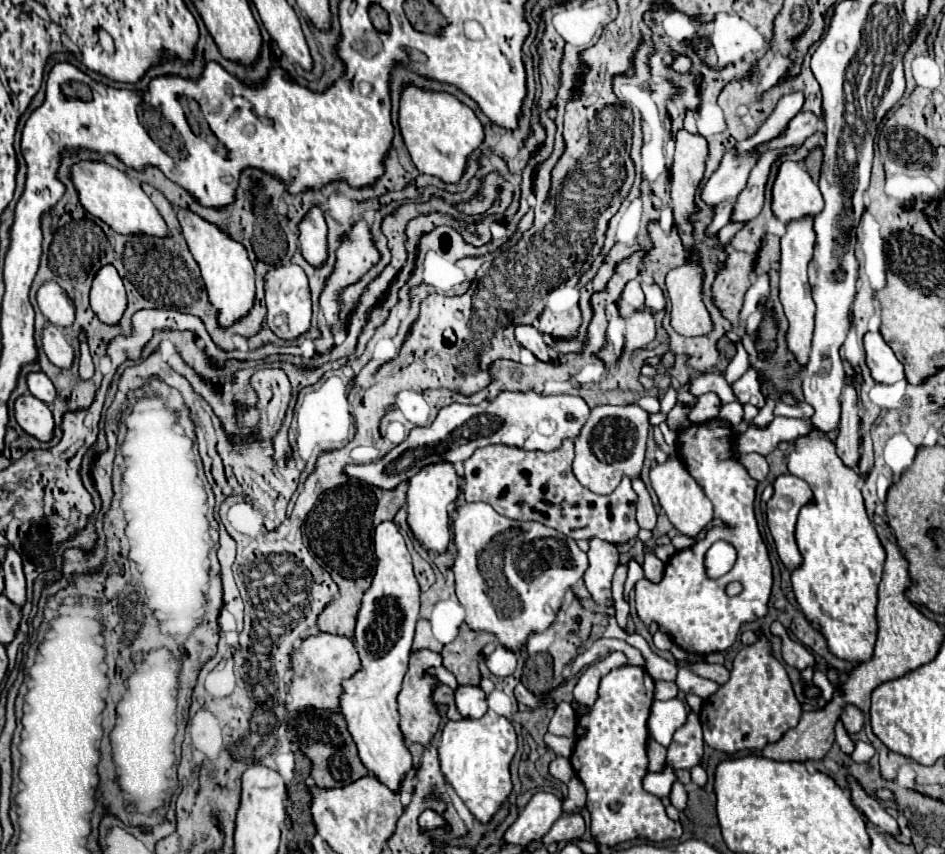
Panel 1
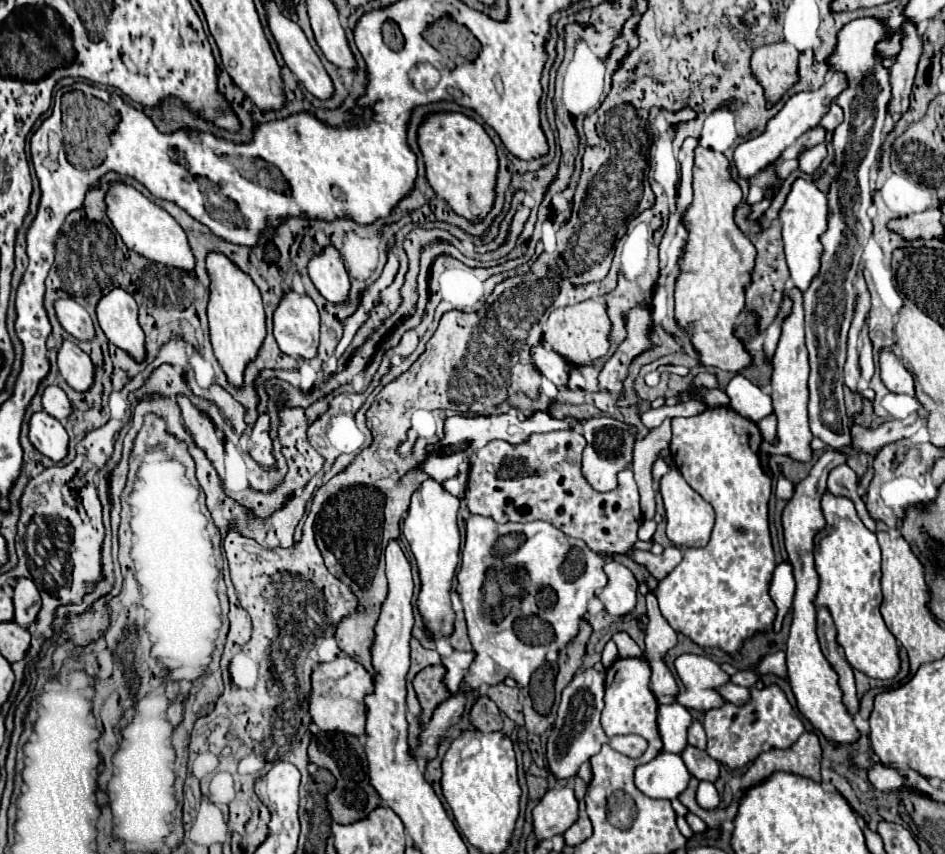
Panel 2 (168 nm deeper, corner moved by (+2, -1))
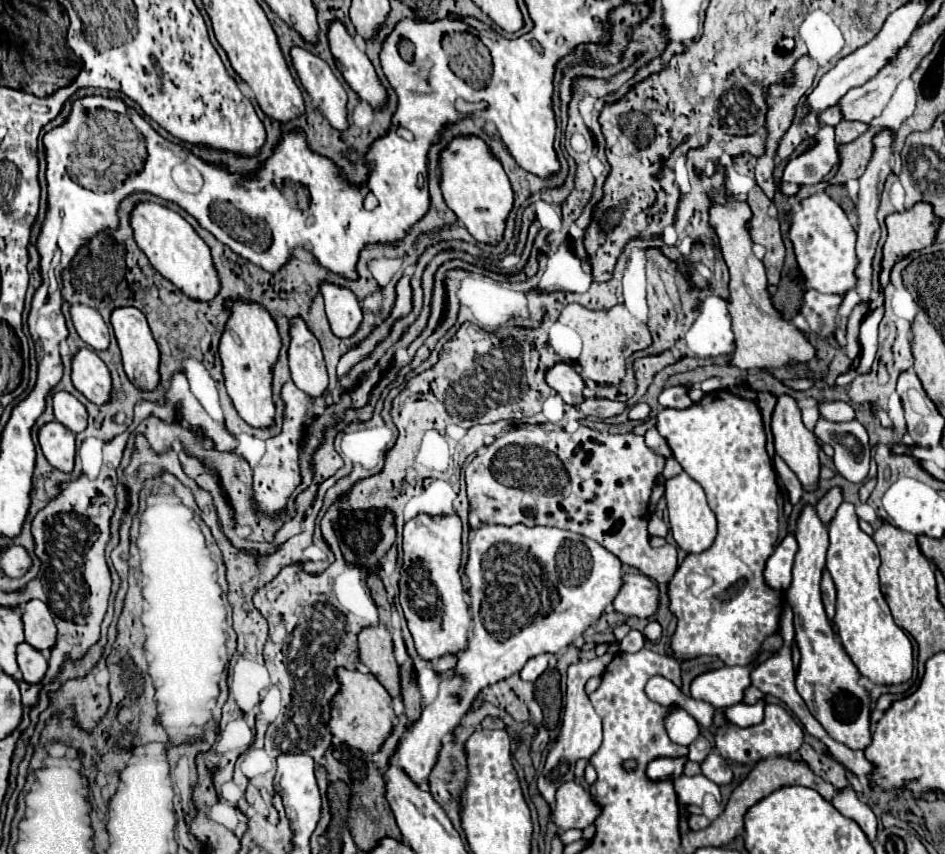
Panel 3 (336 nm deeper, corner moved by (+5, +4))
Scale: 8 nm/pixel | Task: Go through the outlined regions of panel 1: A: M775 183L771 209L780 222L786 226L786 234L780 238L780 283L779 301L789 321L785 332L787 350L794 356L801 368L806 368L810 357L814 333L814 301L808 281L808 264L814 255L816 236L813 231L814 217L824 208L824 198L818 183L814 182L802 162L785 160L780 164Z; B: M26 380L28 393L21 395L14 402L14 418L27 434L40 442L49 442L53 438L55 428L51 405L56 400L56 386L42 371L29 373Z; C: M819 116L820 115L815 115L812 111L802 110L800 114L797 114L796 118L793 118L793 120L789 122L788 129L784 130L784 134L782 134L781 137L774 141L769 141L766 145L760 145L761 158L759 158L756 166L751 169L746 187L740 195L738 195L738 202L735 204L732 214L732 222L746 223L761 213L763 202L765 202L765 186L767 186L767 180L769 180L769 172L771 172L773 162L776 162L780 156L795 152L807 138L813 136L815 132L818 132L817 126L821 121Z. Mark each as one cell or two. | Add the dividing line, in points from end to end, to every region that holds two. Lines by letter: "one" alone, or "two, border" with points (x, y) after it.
A: two, border (813, 217), (805, 216), (798, 220), (792, 220), (787, 226)
B: two, border (28, 393), (39, 399), (50, 406)
C: two, border (797, 147), (795, 145), (788, 145), (781, 148), (766, 149), (762, 153)

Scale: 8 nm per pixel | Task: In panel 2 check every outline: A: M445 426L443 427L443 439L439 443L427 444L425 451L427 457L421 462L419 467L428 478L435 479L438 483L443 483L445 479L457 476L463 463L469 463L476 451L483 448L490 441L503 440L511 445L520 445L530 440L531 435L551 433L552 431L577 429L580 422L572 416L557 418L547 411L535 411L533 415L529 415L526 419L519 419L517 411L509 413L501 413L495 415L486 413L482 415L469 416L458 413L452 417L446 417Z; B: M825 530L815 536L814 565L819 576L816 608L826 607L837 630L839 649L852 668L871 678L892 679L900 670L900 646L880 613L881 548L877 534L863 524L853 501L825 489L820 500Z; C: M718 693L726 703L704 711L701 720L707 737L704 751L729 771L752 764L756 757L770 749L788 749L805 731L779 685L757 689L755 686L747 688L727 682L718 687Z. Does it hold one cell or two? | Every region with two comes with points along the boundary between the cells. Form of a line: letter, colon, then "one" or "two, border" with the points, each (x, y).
A: one
B: one
C: two, border (748, 688), (749, 697), (742, 704), (726, 702)

